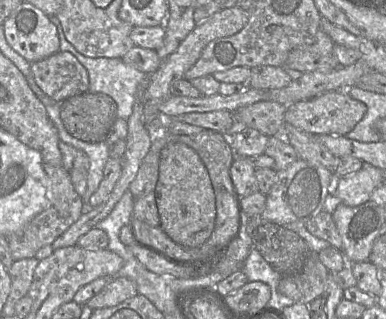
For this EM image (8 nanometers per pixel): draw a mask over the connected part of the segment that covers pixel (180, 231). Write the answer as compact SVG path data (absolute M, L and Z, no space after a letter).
M169 141L163 148L155 198L160 227L174 242L187 248L197 248L210 238L216 220L215 193L207 168L191 147Z

